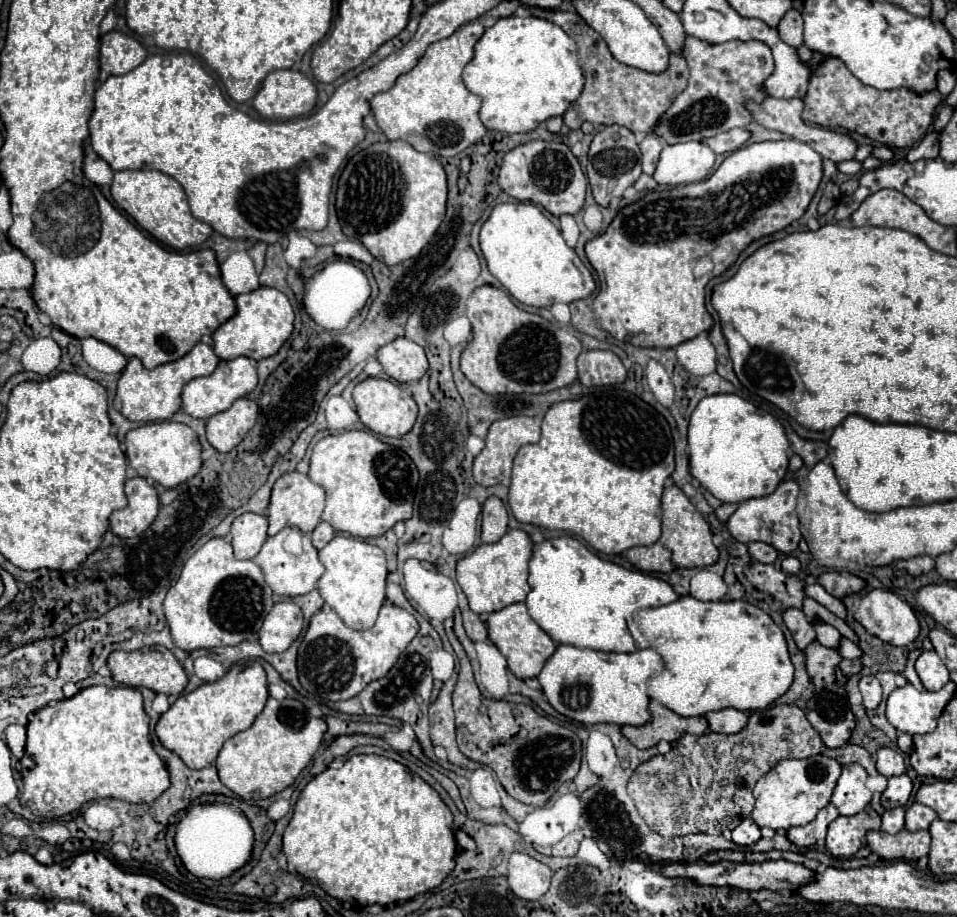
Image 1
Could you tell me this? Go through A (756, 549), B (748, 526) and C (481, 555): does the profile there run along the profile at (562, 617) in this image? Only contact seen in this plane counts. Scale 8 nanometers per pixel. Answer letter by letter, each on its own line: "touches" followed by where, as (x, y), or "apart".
A: apart
B: apart
C: touches (527, 571)

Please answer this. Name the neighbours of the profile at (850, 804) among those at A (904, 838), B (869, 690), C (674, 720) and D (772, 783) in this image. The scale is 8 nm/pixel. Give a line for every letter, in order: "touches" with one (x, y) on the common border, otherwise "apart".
A: apart
B: apart
C: apart
D: touches (835, 784)

